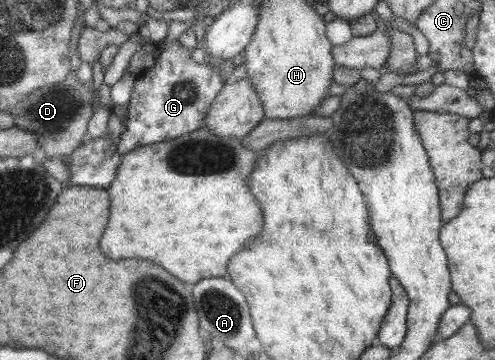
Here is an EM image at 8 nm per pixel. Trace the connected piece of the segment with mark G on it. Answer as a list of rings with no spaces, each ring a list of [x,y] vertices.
[[[173,40],[160,50],[152,67],[136,76],[123,120],[125,129],[115,146],[120,156],[135,147],[180,138],[201,128],[208,106],[226,82],[220,80],[215,63],[197,64],[190,58],[191,52]]]

